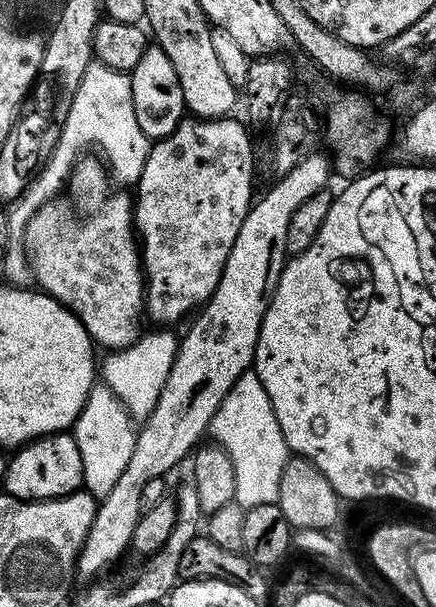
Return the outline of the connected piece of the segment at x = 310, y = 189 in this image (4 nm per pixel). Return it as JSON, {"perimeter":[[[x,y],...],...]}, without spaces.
{"perimeter":[[[311,150],[308,157],[304,157],[296,165],[292,165],[292,169],[288,169],[288,173],[278,175],[275,178],[275,183],[263,195],[261,192],[251,202],[250,212],[244,217],[244,225],[240,225],[240,233],[236,233],[236,241],[232,244],[232,253],[228,253],[224,273],[220,273],[220,285],[216,285],[212,297],[193,316],[193,319],[195,318],[194,324],[187,329],[186,336],[184,334],[181,336],[178,352],[174,355],[172,369],[168,373],[168,381],[164,383],[164,389],[160,393],[152,413],[147,415],[141,426],[137,428],[132,457],[128,457],[128,465],[124,465],[124,473],[120,473],[120,481],[116,481],[116,485],[112,485],[112,493],[105,495],[99,502],[98,512],[92,521],[92,529],[78,555],[76,571],[79,576],[101,576],[105,572],[102,570],[109,563],[116,562],[125,551],[131,550],[132,533],[136,530],[136,521],[143,512],[144,485],[148,485],[148,481],[153,479],[169,476],[169,471],[186,454],[187,458],[203,442],[202,434],[205,436],[209,432],[212,417],[220,409],[224,397],[228,397],[232,385],[236,385],[238,378],[253,366],[264,313],[278,287],[282,268],[288,262],[286,250],[288,221],[292,221],[292,213],[296,213],[296,209],[300,209],[300,205],[304,205],[304,201],[308,201],[308,197],[327,190],[329,183],[326,182],[329,181],[330,175],[332,176],[331,156],[325,150],[322,151]]]}

